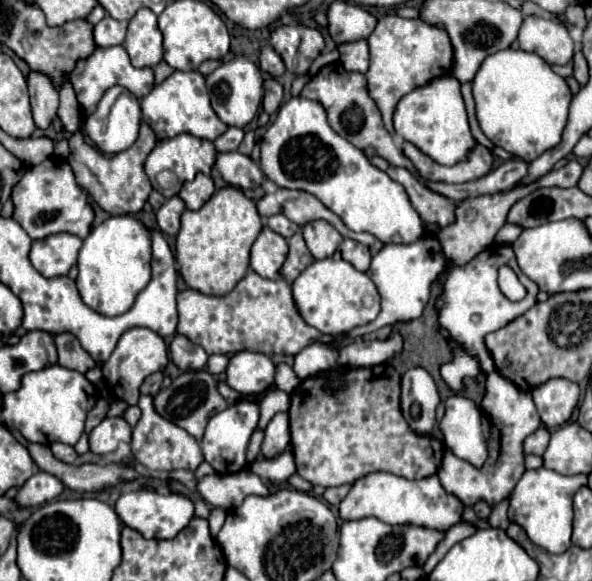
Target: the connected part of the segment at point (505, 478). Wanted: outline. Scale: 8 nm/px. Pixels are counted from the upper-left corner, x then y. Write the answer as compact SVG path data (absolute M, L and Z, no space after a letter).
M498 372L488 374L486 378L486 396L482 400L482 408L486 416L492 422L492 436L490 436L490 454L482 468L474 468L472 464L460 460L450 450L446 450L442 459L442 466L438 470L438 478L442 486L456 494L464 506L474 506L476 500L486 498L490 506L498 504L502 498L506 498L514 484L520 480L524 472L524 454L522 454L522 442L528 434L540 427L541 420L532 402L530 394L524 394L522 390L516 390L512 382L506 378L500 378Z

